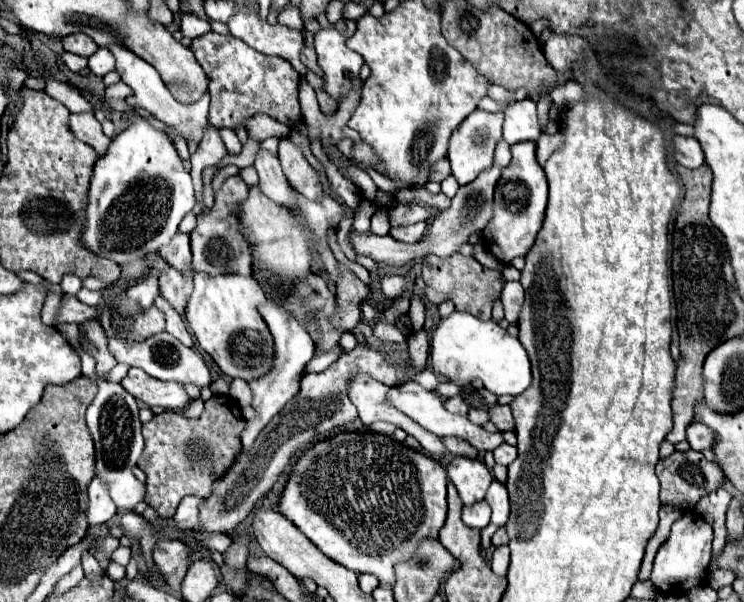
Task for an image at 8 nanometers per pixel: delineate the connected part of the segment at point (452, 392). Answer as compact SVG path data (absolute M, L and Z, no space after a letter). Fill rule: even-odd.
M442 380L442 382L436 386L436 392L440 392L442 398L450 398L450 396L456 396L456 394L460 392L460 388L458 388L454 382Z

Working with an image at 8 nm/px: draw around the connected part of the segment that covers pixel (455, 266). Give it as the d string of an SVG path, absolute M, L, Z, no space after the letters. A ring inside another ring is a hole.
M454 254L450 258L426 256L422 260L422 278L424 278L424 296L430 304L440 304L452 300L458 310L470 312L480 320L492 318L492 302L502 292L502 276L496 270L484 268L476 258Z

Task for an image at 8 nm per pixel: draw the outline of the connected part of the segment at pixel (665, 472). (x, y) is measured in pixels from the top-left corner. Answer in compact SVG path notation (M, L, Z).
M688 450L688 452L674 452L666 460L660 460L656 466L656 476L662 484L660 490L660 502L678 506L678 508L692 508L696 502L710 494L712 490L720 488L724 484L724 472L716 462L708 462L702 452Z

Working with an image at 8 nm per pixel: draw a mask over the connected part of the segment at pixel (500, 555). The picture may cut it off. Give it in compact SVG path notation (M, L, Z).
M498 546L494 550L494 554L492 554L492 564L490 564L494 574L504 578L506 572L508 572L508 564L510 564L510 550L508 550L508 546Z

